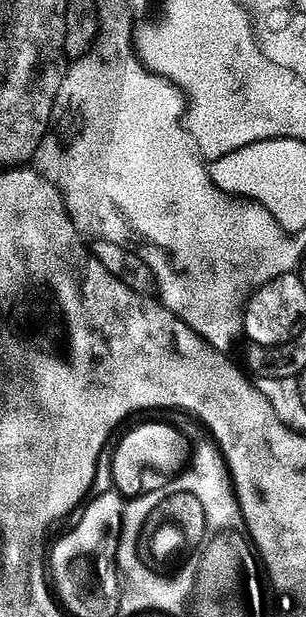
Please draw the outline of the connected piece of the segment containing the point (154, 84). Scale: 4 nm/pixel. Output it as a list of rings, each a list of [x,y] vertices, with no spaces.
[[[117,18],[109,25],[109,38],[107,45],[103,47],[103,52],[105,53],[104,67],[73,64],[62,73],[59,92],[55,95],[53,116],[36,154],[31,159],[32,165],[37,173],[42,174],[61,194],[63,204],[69,213],[69,219],[75,224],[75,228],[80,234],[89,240],[110,242],[137,251],[143,261],[153,270],[155,290],[159,295],[161,305],[169,309],[176,318],[183,320],[183,324],[187,324],[187,328],[195,331],[204,342],[211,344],[216,350],[228,351],[230,349],[228,346],[245,333],[245,306],[248,305],[249,298],[261,286],[277,279],[281,274],[288,273],[290,267],[288,260],[275,253],[277,250],[281,252],[286,250],[287,244],[284,241],[287,239],[286,233],[274,220],[274,216],[266,212],[264,207],[252,204],[247,200],[230,200],[228,195],[221,193],[214,186],[209,178],[206,163],[197,153],[183,125],[187,109],[185,95],[181,93],[178,86],[171,84],[167,79],[150,74],[147,67],[142,64],[131,45],[129,18]]]

